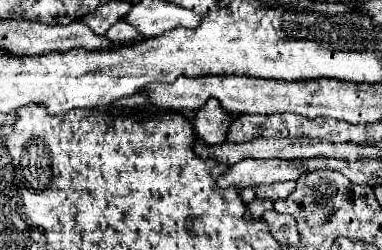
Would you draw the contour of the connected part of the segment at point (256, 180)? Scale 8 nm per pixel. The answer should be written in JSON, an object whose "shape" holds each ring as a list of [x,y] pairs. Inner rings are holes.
{"shape":[[[244,158],[242,162],[230,166],[230,170],[218,178],[218,186],[220,188],[238,186],[242,190],[246,186],[260,186],[260,184],[272,184],[272,182],[298,180],[306,172],[308,172],[306,166],[302,166],[296,160]]]}

